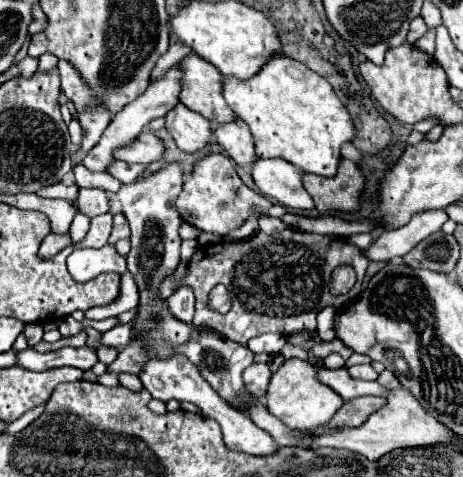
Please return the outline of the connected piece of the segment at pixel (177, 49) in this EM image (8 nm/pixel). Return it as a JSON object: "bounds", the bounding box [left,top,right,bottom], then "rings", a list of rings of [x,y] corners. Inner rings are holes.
{"bounds":[150,33,190,83],"rings":[[[170,33],[170,45],[168,51],[160,57],[158,65],[154,67],[152,71],[152,77],[150,77],[150,83],[154,83],[156,79],[160,79],[170,67],[174,67],[182,57],[186,57],[186,53],[190,53],[190,49],[186,45],[182,45],[181,41],[178,41],[176,35]]]}

